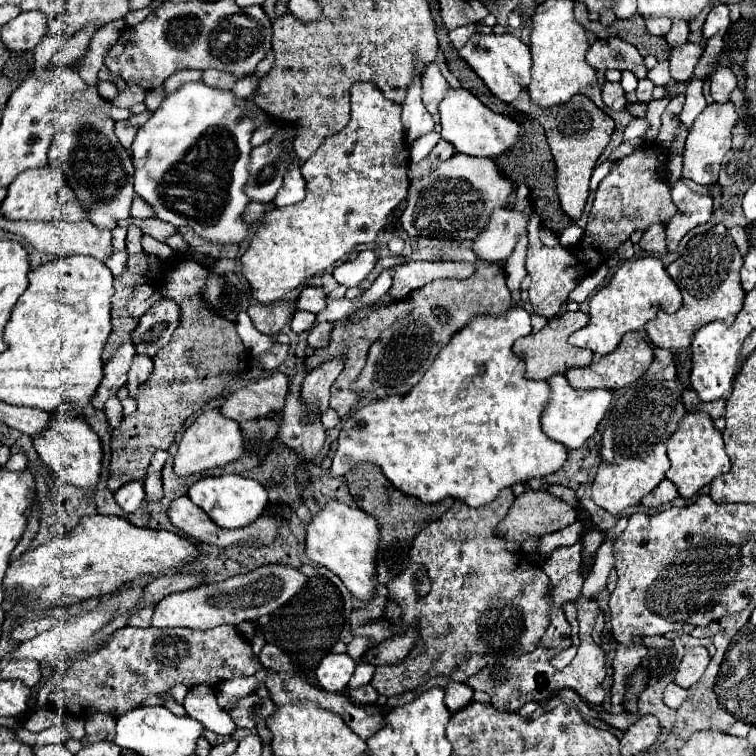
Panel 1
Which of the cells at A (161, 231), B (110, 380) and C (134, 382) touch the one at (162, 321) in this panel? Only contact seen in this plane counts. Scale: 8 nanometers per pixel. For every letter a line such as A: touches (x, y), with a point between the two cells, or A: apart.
A: apart
B: touches (132, 345)
C: touches (144, 354)

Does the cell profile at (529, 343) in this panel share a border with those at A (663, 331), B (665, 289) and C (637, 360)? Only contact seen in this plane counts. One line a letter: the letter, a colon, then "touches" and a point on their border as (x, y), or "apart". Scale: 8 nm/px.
A: apart
B: touches (578, 330)
C: touches (581, 366)

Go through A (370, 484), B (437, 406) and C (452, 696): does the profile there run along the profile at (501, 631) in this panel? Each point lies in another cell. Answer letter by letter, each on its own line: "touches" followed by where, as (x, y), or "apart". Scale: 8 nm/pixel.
A: touches (415, 537)
B: touches (484, 504)
C: touches (457, 681)

